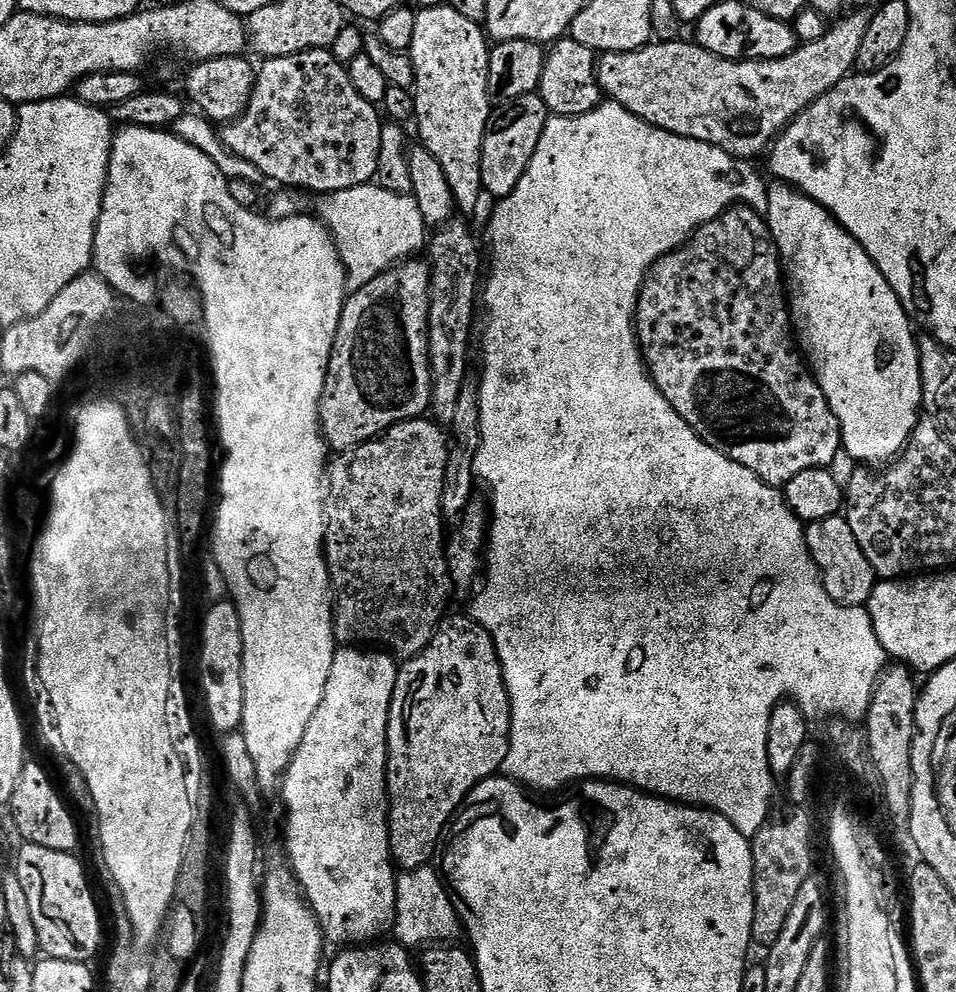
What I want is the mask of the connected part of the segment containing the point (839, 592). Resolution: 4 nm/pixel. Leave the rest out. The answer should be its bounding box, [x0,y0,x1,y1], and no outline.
[804,514,878,608]

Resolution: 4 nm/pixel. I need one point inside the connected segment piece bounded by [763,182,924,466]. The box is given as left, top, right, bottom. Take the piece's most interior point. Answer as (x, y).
(852, 330)

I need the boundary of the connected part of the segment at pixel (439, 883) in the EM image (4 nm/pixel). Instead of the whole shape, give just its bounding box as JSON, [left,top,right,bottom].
[394,866,462,945]

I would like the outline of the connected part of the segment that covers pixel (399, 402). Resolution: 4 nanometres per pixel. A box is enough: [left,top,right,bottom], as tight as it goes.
[320,258,432,453]

